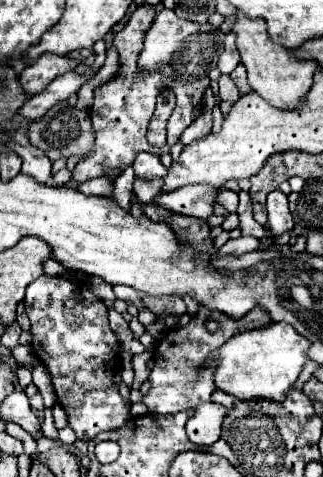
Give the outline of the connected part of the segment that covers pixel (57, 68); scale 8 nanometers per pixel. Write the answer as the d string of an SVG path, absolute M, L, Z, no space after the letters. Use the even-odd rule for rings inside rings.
M41 54L35 64L27 66L27 68L21 72L19 80L21 80L25 92L27 92L29 96L33 96L33 94L41 92L51 80L55 80L57 76L61 76L61 74L65 74L65 72L69 72L69 70L75 70L79 64L83 64L83 62L71 60L71 58L67 58L67 56Z

